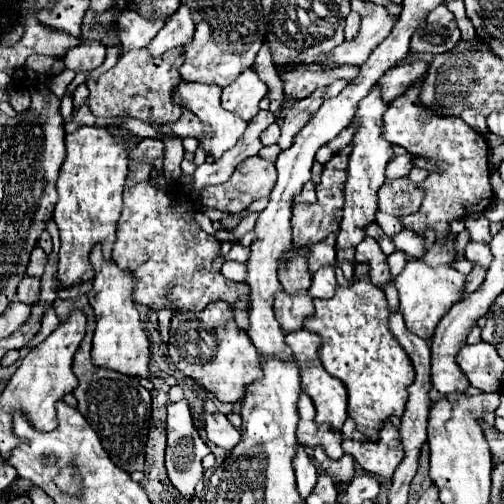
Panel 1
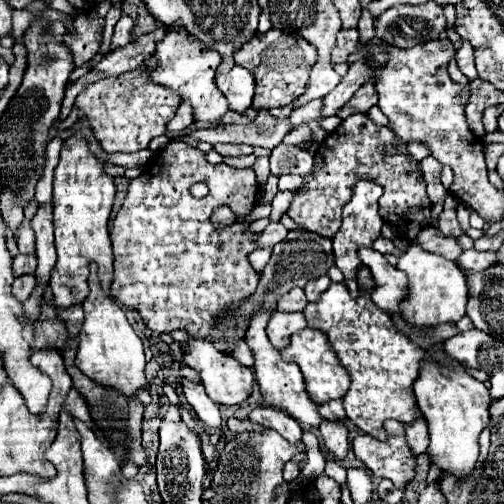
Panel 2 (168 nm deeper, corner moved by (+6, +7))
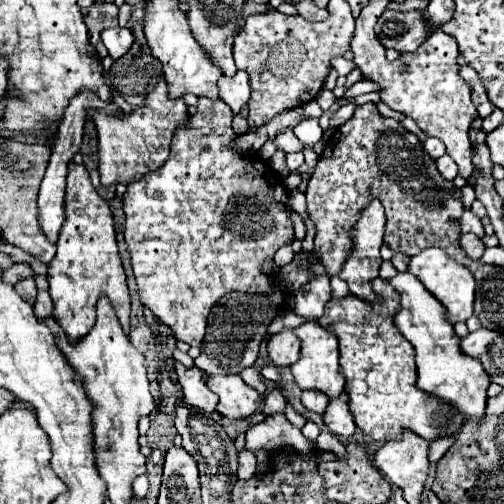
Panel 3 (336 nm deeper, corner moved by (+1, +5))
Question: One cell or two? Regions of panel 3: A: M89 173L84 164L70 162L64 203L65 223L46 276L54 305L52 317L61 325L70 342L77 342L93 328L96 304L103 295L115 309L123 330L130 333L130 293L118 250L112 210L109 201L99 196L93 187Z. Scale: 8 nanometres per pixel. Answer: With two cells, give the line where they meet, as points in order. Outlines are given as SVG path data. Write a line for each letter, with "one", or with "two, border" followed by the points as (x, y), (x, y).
A: one

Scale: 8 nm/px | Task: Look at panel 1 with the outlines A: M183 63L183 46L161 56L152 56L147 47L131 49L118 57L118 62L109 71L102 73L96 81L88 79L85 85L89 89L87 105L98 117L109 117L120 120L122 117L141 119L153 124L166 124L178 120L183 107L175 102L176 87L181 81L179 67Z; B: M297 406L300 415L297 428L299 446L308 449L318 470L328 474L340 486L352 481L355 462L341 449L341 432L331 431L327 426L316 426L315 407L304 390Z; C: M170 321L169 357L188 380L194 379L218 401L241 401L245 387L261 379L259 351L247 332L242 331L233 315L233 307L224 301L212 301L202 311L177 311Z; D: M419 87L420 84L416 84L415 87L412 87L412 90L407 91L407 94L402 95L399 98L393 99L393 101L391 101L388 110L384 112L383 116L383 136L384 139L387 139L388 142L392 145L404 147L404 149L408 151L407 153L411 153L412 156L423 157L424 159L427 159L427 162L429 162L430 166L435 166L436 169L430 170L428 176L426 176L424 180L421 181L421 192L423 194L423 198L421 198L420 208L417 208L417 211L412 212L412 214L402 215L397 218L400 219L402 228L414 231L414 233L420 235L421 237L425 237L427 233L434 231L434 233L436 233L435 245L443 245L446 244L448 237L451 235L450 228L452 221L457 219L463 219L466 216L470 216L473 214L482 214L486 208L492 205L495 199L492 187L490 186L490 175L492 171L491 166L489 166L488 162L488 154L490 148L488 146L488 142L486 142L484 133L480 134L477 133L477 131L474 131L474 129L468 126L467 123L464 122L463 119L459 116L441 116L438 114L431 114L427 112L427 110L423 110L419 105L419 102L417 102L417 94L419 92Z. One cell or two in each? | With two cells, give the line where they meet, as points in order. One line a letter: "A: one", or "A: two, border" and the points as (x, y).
A: one
B: two, border (311, 452), (316, 447), (319, 447), (329, 458), (333, 459), (341, 457), (344, 453)
C: one
D: one

